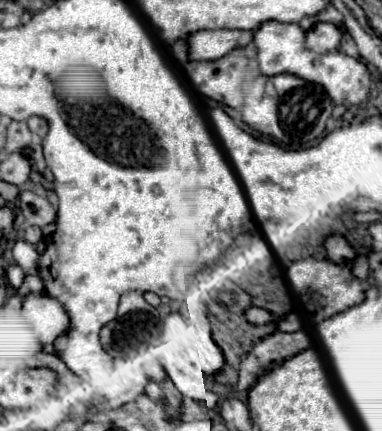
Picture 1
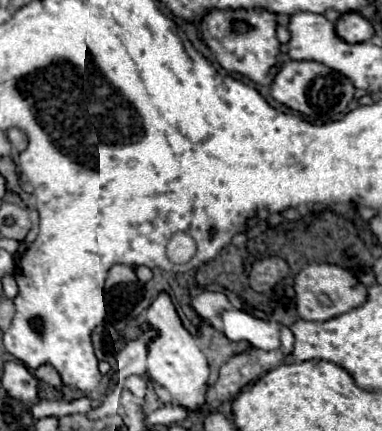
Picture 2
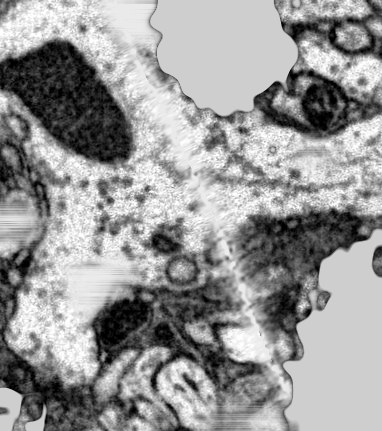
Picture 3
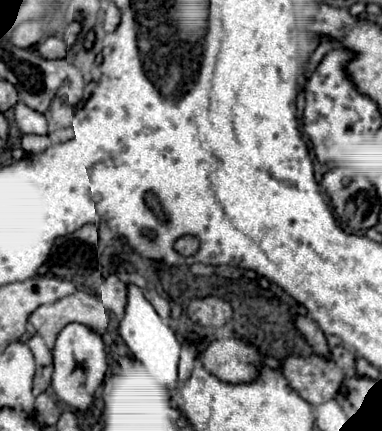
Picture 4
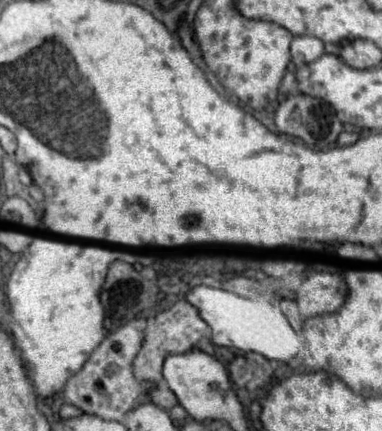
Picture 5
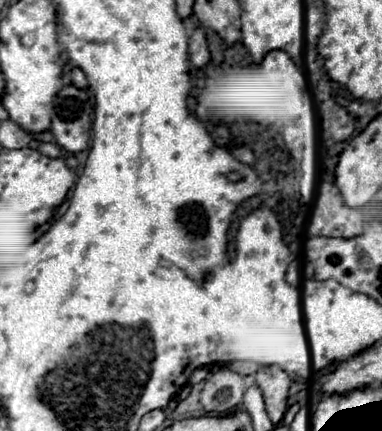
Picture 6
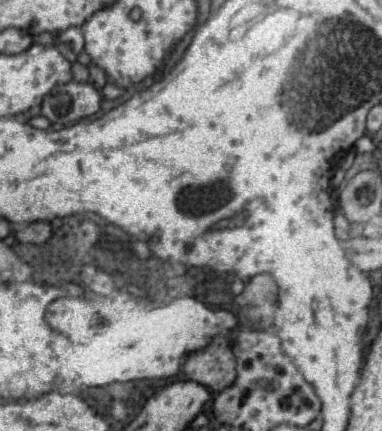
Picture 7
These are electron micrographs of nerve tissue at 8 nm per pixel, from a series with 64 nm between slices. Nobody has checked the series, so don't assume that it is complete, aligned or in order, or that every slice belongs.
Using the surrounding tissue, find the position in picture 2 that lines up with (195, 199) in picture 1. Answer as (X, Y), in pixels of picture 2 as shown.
(195, 200)

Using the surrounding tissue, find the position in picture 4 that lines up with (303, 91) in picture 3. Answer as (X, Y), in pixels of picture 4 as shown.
(354, 187)

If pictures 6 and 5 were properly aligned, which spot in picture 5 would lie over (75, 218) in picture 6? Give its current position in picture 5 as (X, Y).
(209, 103)

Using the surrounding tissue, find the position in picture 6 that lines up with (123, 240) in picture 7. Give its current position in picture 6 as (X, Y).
(225, 140)

